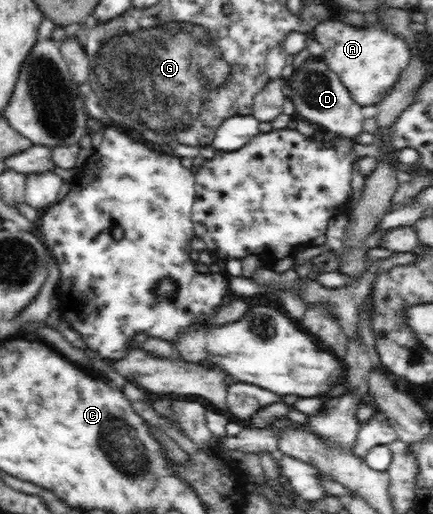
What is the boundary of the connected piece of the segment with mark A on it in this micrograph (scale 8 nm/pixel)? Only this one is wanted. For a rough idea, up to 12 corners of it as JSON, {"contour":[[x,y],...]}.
{"contour":[[319,21],[324,63],[372,112],[411,62],[375,24]]}

